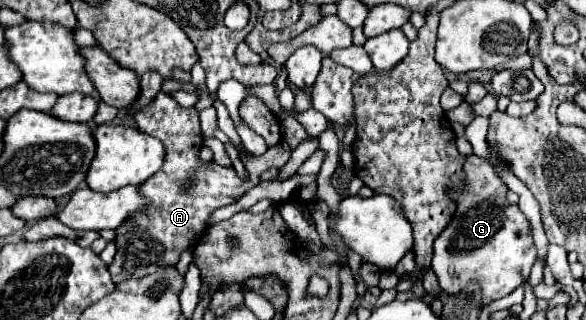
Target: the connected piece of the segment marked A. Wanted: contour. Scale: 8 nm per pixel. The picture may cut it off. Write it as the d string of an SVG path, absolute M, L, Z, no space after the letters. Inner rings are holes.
M159 91L149 105L135 111L135 123L139 131L161 139L167 159L159 175L153 175L141 185L143 195L151 201L147 215L135 215L135 219L129 219L127 223L123 223L123 227L117 229L117 253L115 261L109 265L113 283L155 273L159 265L175 265L185 249L197 245L199 237L203 235L203 225L207 217L217 207L229 205L239 199L249 187L237 177L233 167L199 163L197 155L203 135L199 125L199 111L195 107L181 107L179 103L175 103L175 99L171 99L171 95ZM189 179L195 179L195 185L189 189L187 195L183 195L183 187Z

